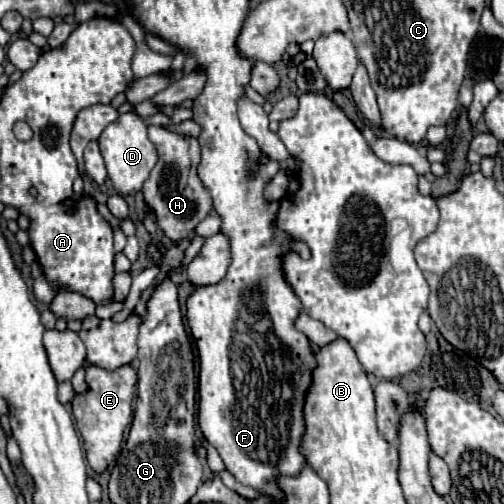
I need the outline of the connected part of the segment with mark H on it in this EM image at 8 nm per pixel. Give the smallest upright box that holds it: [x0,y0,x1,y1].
[143,126,213,242]

